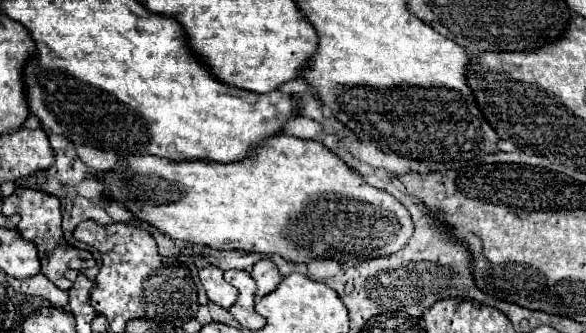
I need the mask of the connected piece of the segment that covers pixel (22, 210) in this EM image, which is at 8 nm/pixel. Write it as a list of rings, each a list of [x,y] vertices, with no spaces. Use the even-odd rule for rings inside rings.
[[[18,207],[18,215],[22,217],[20,223],[18,223],[18,231],[24,235],[24,239],[32,241],[38,249],[38,257],[40,257],[40,263],[42,263],[42,273],[60,289],[70,289],[72,283],[64,277],[64,273],[68,269],[78,269],[78,271],[84,271],[88,267],[94,267],[96,265],[96,259],[90,251],[82,251],[82,249],[76,249],[72,245],[66,243],[64,235],[62,235],[62,213],[60,213],[60,207]]]

